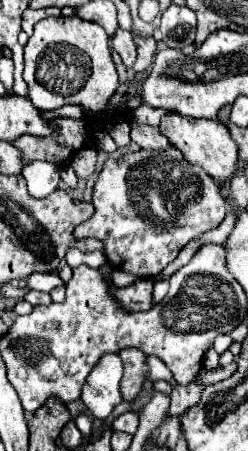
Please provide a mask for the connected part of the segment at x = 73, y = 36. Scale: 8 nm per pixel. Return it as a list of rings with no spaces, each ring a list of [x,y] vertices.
[[[78,16],[40,20],[24,46],[24,80],[28,84],[28,98],[40,110],[56,110],[64,104],[78,104],[90,120],[100,122],[110,110],[108,100],[120,84],[110,54],[108,34],[94,22],[86,22]]]

